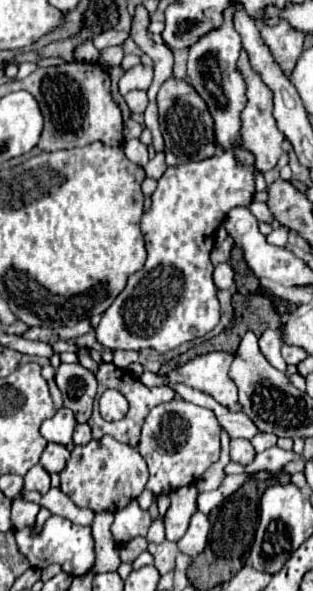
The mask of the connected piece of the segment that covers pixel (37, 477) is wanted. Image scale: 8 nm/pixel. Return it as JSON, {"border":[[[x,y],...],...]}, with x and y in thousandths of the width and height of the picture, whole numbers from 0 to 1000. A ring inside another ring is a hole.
{"border":[[[128,785],[102,788],[77,805],[77,829],[121,829],[128,836],[147,836],[160,829],[160,802]]]}

